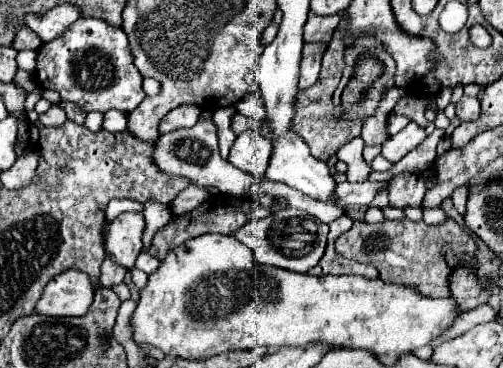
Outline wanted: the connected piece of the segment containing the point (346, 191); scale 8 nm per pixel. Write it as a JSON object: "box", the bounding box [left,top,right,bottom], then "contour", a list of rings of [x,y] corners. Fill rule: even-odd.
{"box":[334,182,386,208],"contour":[[[342,182],[338,184],[338,190],[334,190],[334,198],[338,198],[338,206],[346,206],[346,208],[360,208],[360,206],[370,206],[376,190],[380,186],[386,186],[386,184],[380,184],[380,182],[360,182],[360,184],[350,184],[350,182]]]}

